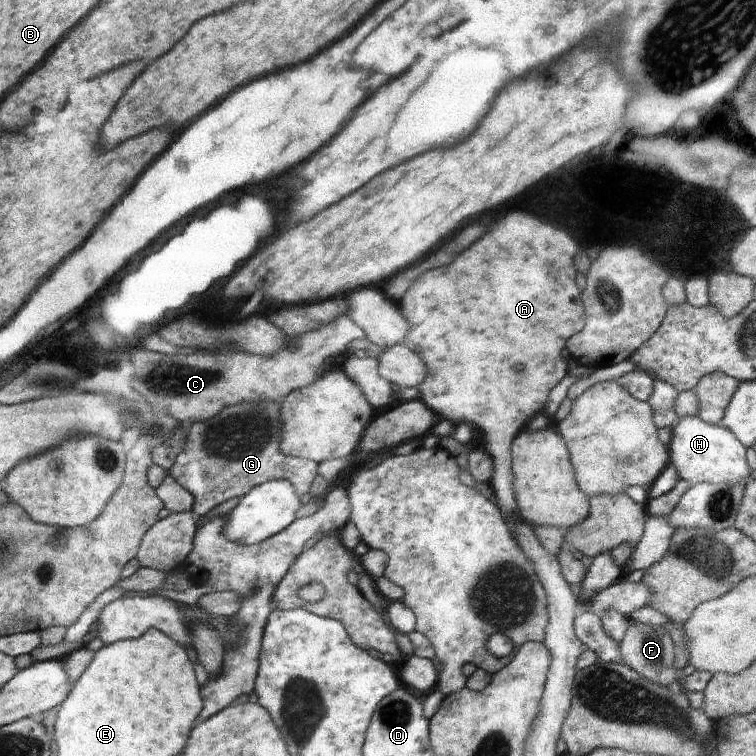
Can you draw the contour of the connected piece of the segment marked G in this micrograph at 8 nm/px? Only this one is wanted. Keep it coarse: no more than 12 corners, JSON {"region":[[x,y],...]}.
{"region":[[278,402],[192,424],[168,474],[202,518],[316,463],[281,452]]}

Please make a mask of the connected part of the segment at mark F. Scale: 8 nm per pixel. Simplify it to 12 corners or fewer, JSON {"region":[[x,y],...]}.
{"region":[[630,620],[622,662],[672,686],[674,642],[662,625]]}

